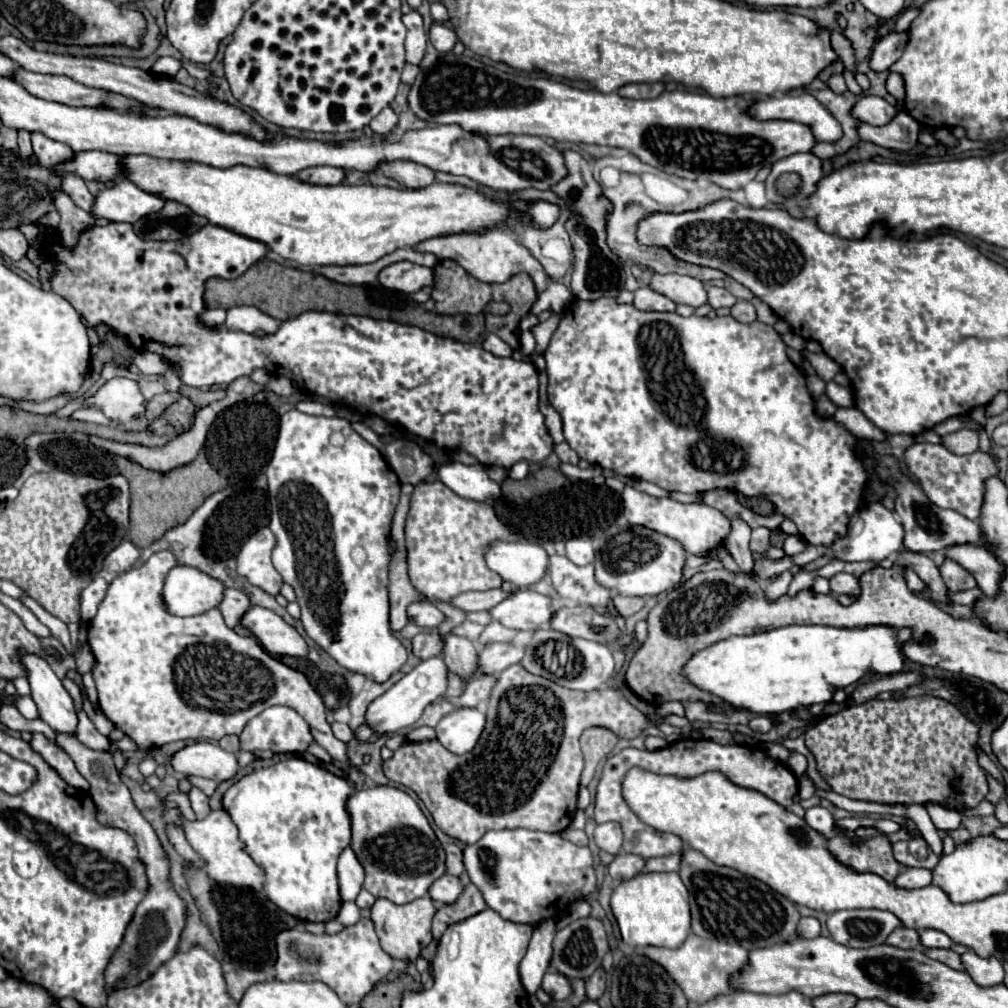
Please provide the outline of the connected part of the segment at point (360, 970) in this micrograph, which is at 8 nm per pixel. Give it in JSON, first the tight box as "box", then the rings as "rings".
{"box":[276,918,408,1004],"rings":[[[360,918],[354,926],[344,928],[342,932],[328,936],[314,936],[300,930],[284,930],[276,936],[278,960],[276,960],[276,978],[278,980],[318,980],[330,986],[344,1004],[358,1004],[376,982],[382,982],[390,972],[402,972],[408,966],[408,960],[396,960],[388,956],[374,932],[370,918]]]}

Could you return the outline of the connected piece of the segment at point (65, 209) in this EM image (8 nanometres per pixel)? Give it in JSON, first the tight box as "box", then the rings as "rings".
{"box":[50,188,94,246],"rings":[[[50,188],[50,192],[54,194],[52,204],[60,214],[60,226],[58,226],[60,242],[64,242],[66,246],[74,246],[80,232],[84,232],[88,226],[94,226],[94,218],[86,210],[78,208],[64,192],[54,188]]]}

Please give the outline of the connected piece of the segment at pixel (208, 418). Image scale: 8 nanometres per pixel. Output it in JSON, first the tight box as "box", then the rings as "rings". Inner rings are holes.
{"box":[92,400,226,472],"rings":[[[222,400],[222,402],[212,402],[212,404],[208,404],[206,408],[196,410],[192,428],[186,430],[186,432],[182,432],[182,434],[178,434],[178,436],[174,436],[166,446],[148,448],[148,446],[140,446],[140,444],[122,444],[122,442],[114,442],[114,440],[104,440],[104,438],[98,438],[98,436],[92,436],[92,444],[94,444],[94,446],[100,446],[100,448],[104,448],[104,450],[108,450],[108,452],[112,452],[112,454],[130,458],[132,462],[136,462],[136,464],[140,464],[140,466],[144,466],[144,468],[148,468],[148,470],[170,472],[172,468],[178,468],[178,466],[182,466],[182,464],[188,464],[188,462],[192,462],[192,460],[196,458],[198,450],[202,448],[202,444],[204,444],[204,440],[206,440],[206,436],[208,436],[208,430],[210,430],[210,426],[212,426],[214,418],[216,418],[224,408],[226,408],[226,402]]]}

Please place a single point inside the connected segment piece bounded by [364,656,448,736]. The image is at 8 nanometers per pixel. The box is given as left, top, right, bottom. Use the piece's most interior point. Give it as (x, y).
(401, 706)

